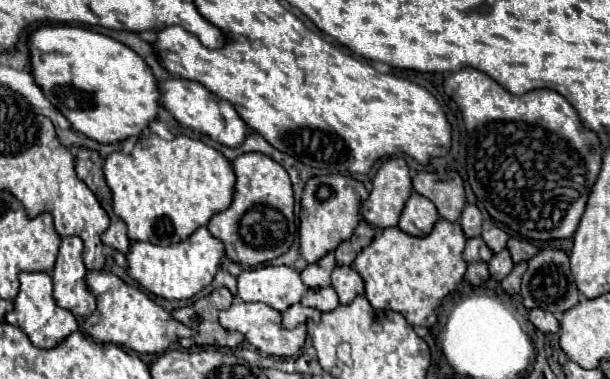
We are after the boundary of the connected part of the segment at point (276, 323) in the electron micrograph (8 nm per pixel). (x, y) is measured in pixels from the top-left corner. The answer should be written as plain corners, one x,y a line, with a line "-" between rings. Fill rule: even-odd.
236,300
230,308
226,308
218,314
218,320
226,330
236,330
236,332
244,334
248,344
252,344
256,350
260,350
268,356
282,356
282,358
296,356
302,350
302,344
306,340
306,326
298,326
294,330
284,330
282,328
282,314
276,312
274,308
268,308
266,304
260,304
260,302
246,304
246,302

